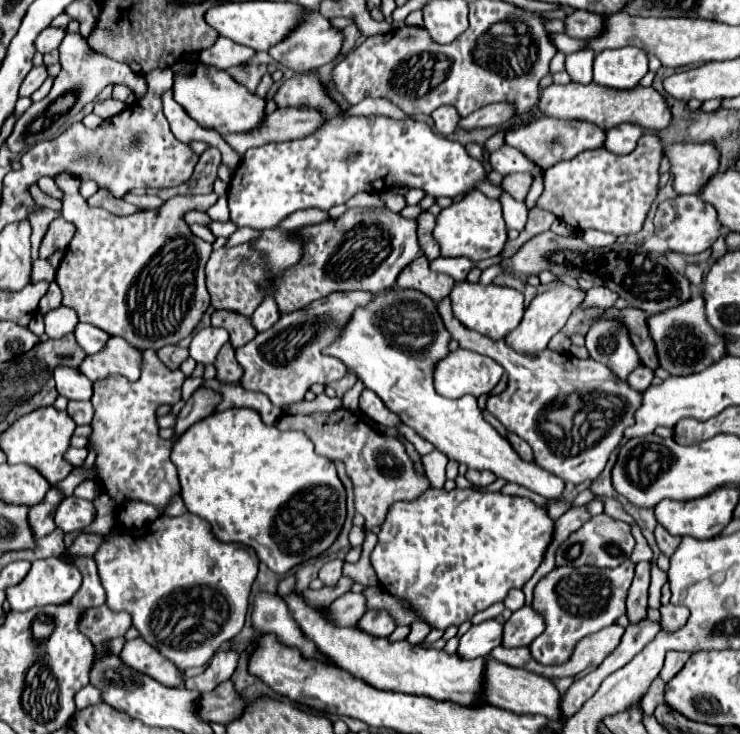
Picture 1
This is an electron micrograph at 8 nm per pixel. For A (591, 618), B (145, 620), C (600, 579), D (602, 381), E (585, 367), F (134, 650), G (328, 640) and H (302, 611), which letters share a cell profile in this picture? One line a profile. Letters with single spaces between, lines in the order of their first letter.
A C
B
D E
F
G H

